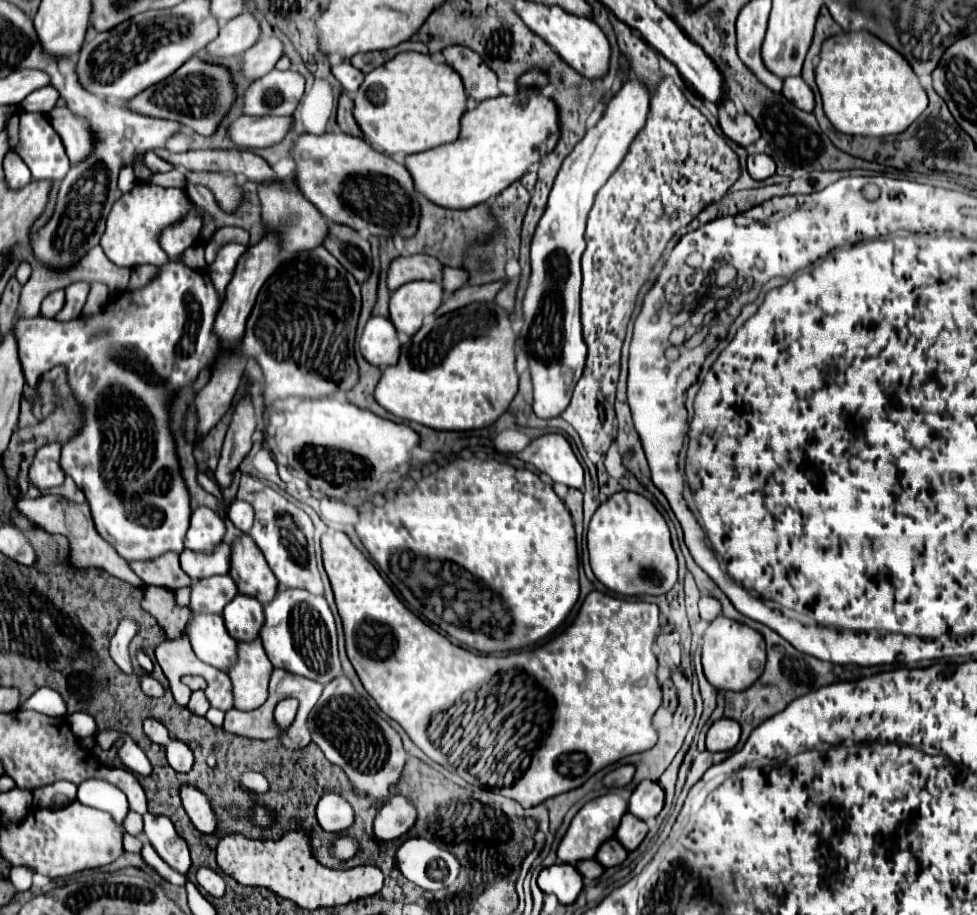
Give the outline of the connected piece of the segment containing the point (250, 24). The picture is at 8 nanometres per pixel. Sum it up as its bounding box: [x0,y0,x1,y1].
[207,14,261,62]

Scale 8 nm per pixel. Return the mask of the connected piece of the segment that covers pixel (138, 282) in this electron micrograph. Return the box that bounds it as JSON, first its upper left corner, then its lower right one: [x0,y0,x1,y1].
[129,266,157,288]

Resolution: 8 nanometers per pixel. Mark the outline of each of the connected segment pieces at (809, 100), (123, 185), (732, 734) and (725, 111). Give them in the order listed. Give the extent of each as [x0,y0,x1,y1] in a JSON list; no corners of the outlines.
[[783,76,815,112],[119,166,135,194],[707,718,741,752],[719,100,761,148]]

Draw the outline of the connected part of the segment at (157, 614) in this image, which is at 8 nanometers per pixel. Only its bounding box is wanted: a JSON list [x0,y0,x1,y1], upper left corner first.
[141,586,191,640]

